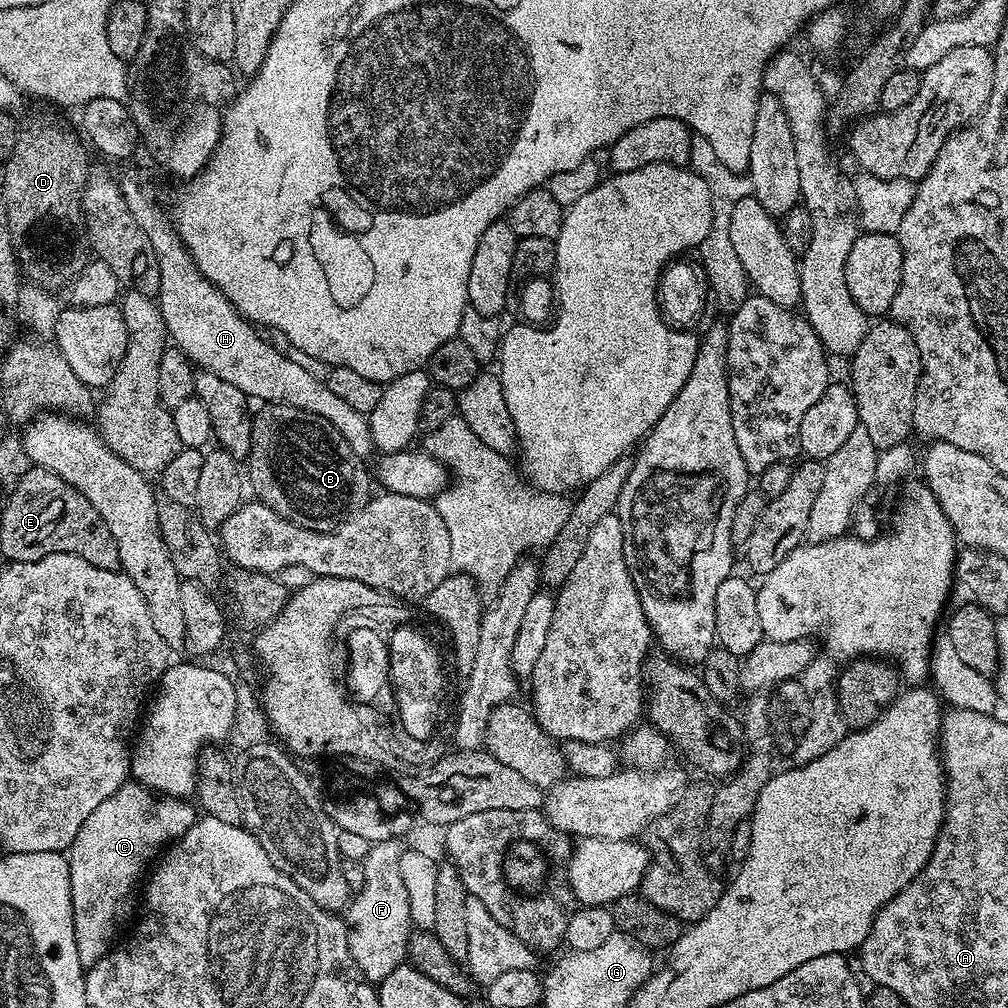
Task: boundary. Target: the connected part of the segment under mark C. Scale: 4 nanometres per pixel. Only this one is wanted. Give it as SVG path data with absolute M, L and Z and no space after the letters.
M129 782L110 794L110 798L82 822L78 838L74 838L66 852L70 866L74 942L78 946L81 968L91 968L113 947L116 931L120 924L127 922L132 912L132 899L135 896L137 899L136 883L140 879L141 883L153 861L196 823L197 809L193 805L192 809L188 803L187 799L161 796Z

